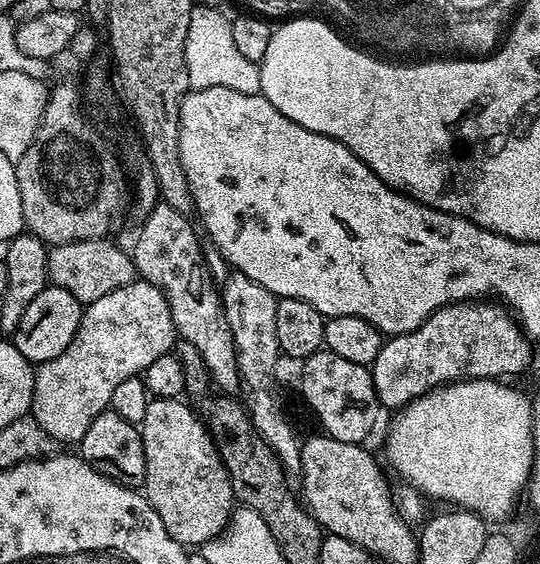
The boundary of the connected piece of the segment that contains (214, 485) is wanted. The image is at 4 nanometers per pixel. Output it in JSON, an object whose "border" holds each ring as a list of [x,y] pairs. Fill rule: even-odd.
{"border":[[[151,397],[144,412],[144,420],[140,424],[146,465],[144,493],[152,508],[156,508],[156,516],[160,516],[164,528],[168,528],[168,536],[175,538],[184,548],[201,548],[226,529],[236,509],[236,499],[230,474],[222,463],[222,455],[216,442],[213,442],[215,439],[207,423],[203,419],[201,422],[184,403],[182,398]]]}

